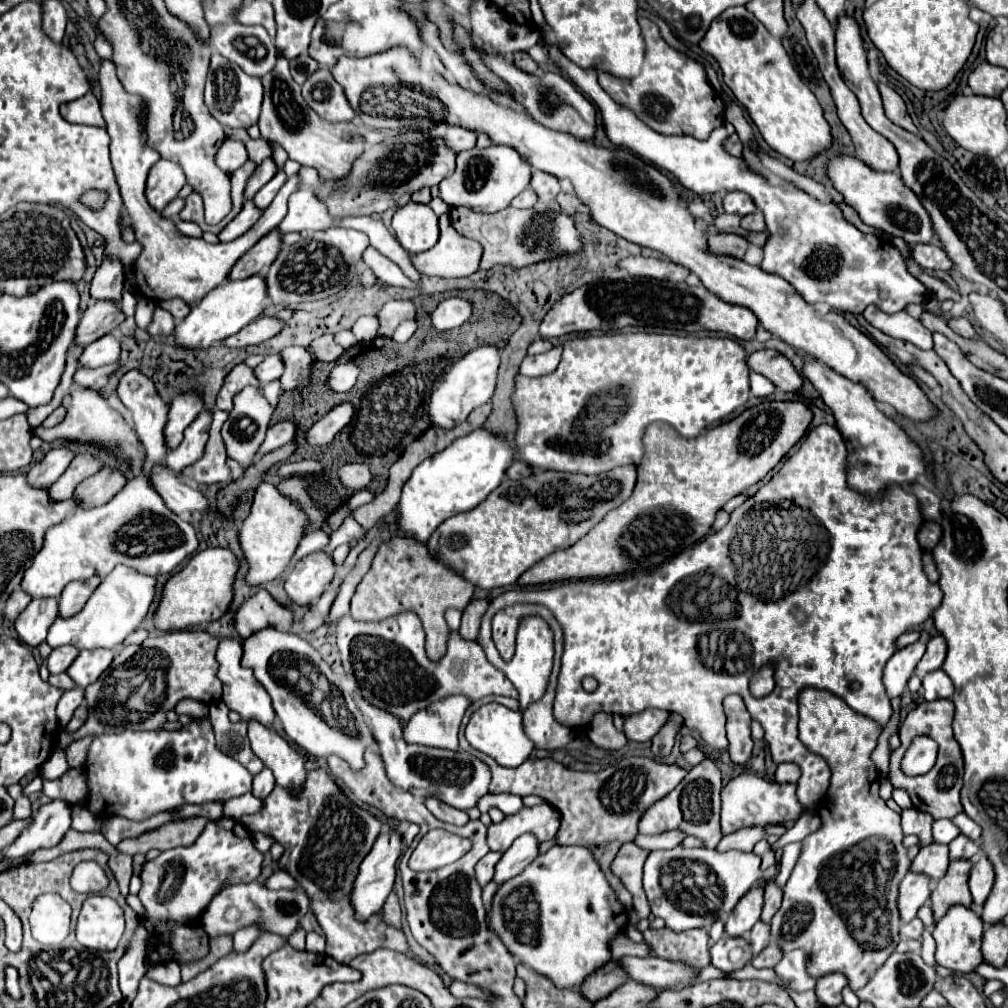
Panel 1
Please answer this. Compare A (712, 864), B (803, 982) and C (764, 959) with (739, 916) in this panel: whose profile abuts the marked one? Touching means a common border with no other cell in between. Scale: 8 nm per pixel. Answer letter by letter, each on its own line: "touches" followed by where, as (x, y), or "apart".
A: touches (739, 900)
B: apart
C: apart

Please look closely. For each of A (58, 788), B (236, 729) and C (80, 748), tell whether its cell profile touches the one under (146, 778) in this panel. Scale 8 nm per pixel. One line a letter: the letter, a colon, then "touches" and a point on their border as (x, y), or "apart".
A: touches (87, 785)
B: touches (224, 752)
C: touches (88, 752)

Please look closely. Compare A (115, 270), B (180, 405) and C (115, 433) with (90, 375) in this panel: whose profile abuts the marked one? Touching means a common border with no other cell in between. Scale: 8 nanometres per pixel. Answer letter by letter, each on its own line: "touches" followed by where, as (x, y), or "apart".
A: apart
B: apart
C: touches (85, 388)

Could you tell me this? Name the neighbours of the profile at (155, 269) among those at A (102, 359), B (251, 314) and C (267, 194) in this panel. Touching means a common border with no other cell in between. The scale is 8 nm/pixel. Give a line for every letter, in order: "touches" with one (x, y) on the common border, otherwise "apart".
A: apart
B: touches (209, 291)
C: touches (276, 194)

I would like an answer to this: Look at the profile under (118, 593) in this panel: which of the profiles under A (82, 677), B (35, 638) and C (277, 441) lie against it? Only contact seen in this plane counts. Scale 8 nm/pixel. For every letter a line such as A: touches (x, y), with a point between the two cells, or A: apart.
A: touches (99, 648)
B: touches (50, 626)
C: apart

